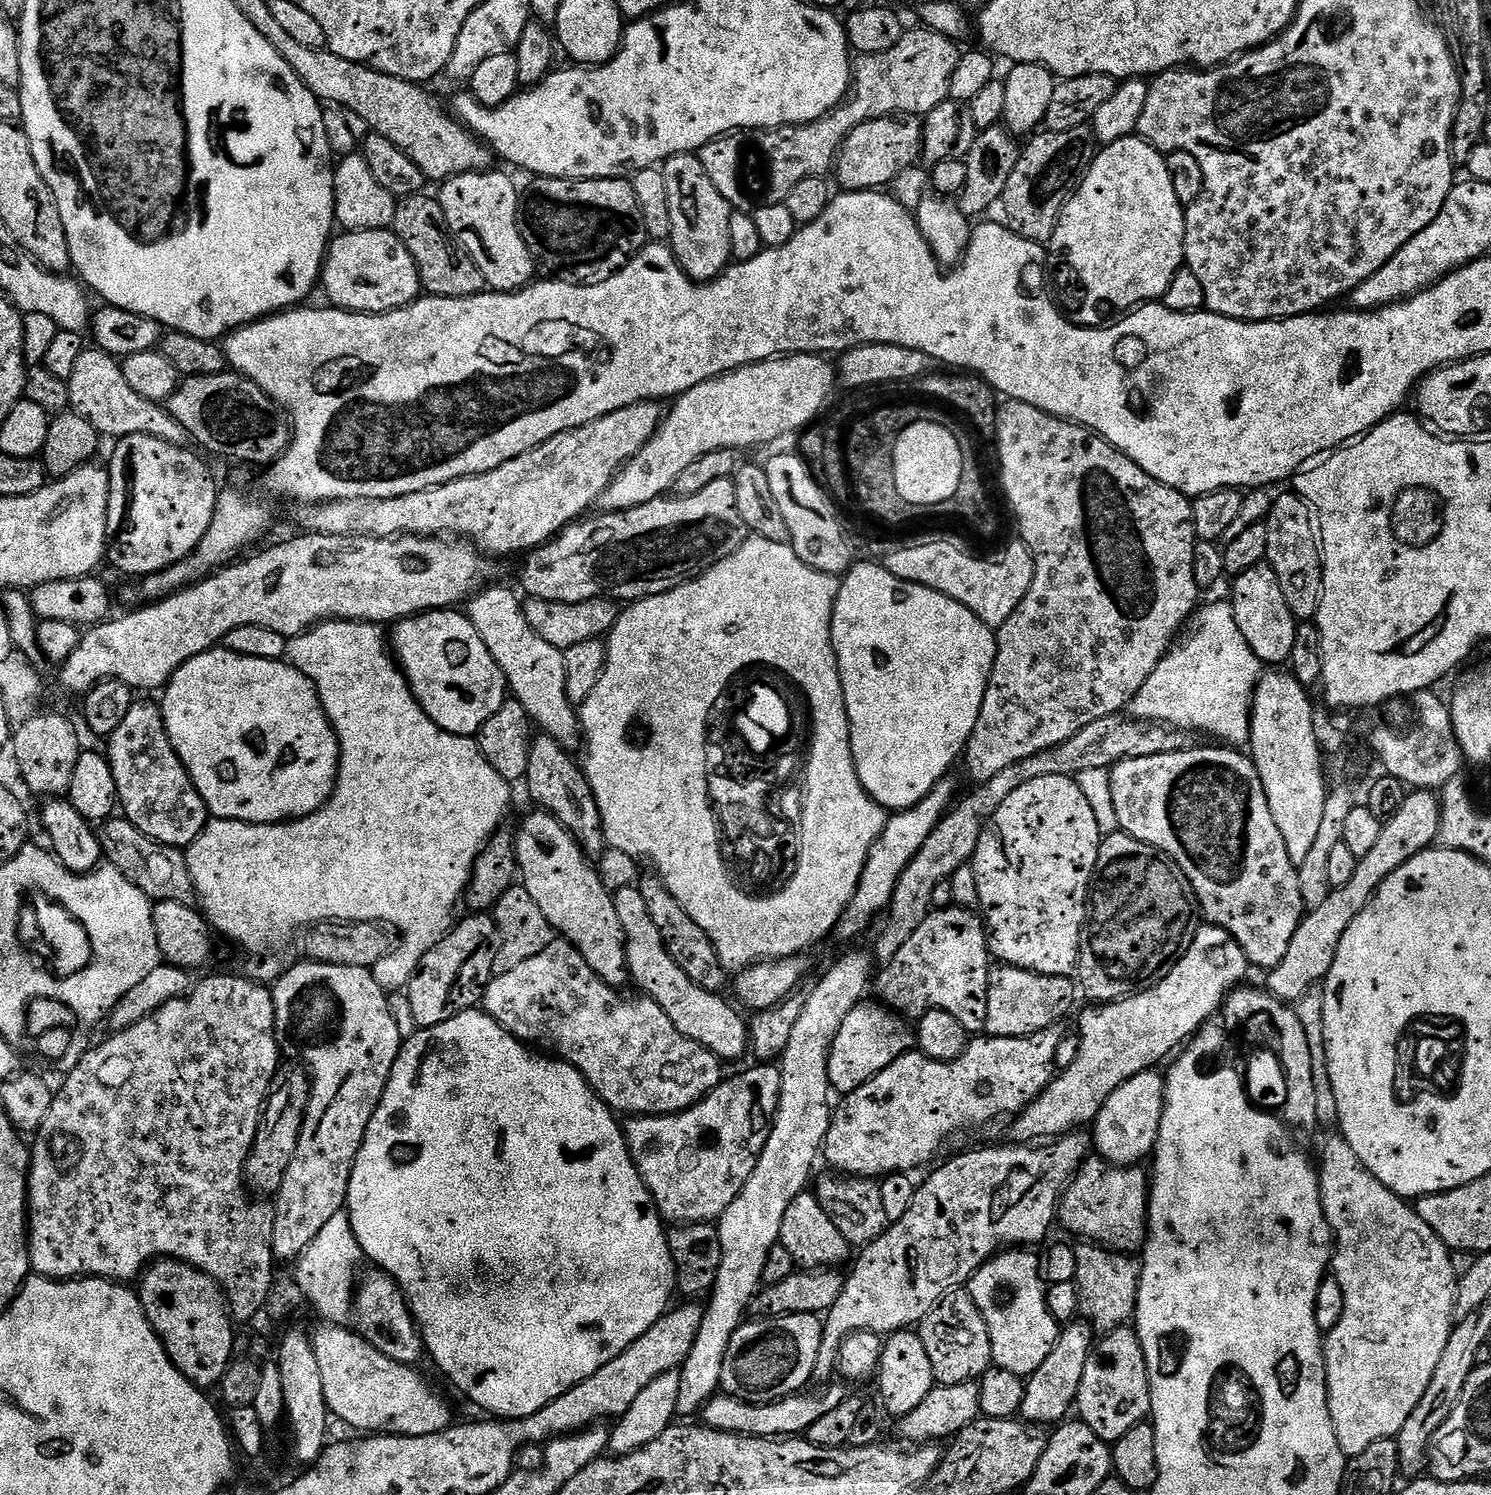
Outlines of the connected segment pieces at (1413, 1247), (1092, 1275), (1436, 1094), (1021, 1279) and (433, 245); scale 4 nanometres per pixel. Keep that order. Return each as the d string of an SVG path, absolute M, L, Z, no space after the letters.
M1339 1134L1329 1135L1324 1144L1324 1157L1318 1160L1320 1174L1320 1201L1324 1207L1324 1213L1328 1224L1332 1228L1334 1237L1334 1251L1330 1265L1331 1275L1336 1277L1338 1286L1342 1286L1342 1298L1346 1298L1346 1310L1342 1310L1342 1319L1334 1330L1326 1333L1324 1341L1324 1361L1326 1362L1326 1378L1328 1379L1328 1401L1330 1402L1330 1418L1334 1422L1334 1434L1338 1434L1338 1446L1342 1446L1345 1457L1351 1458L1362 1454L1366 1446L1379 1440L1391 1440L1406 1426L1406 1418L1414 1414L1414 1406L1422 1402L1422 1394L1426 1394L1426 1386L1430 1386L1430 1378L1434 1378L1434 1370L1438 1367L1438 1358L1442 1358L1442 1350L1450 1338L1454 1327L1456 1314L1456 1282L1458 1273L1452 1264L1453 1253L1444 1245L1442 1238L1418 1218L1415 1207L1405 1197L1394 1194L1350 1150L1350 1142L1346 1142Z
M1091 1242L1075 1245L1078 1258L1076 1288L1079 1302L1079 1315L1091 1324L1093 1333L1107 1334L1125 1327L1136 1315L1140 1269L1131 1255L1113 1252Z
M1420 1012L1400 1028L1396 1035L1396 1044L1392 1044L1392 1100L1396 1100L1396 1108L1413 1108L1420 1100L1456 1100L1460 1092L1464 1092L1464 1076L1468 1076L1468 1048L1472 1048L1472 1036L1468 1036L1468 1020L1464 1016L1452 1016L1452 1012Z
M1004 1250L986 1261L966 1285L990 1334L992 1363L1027 1378L1046 1362L1060 1337L1061 1325L1047 1306L1048 1288L1040 1272L1040 1256L1032 1250Z
M428 194L406 196L396 201L396 213L391 231L404 243L406 250L418 266L421 289L430 296L446 298L466 298L478 296L485 291L482 270L470 258L470 254L459 240L448 231L446 214L442 214L439 199L428 197Z

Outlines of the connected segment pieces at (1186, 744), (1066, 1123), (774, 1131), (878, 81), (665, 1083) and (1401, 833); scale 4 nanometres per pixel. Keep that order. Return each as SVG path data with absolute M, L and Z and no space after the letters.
M1123 715L1098 718L1098 722L1090 722L1090 726L1074 734L1074 738L1068 738L1058 746L1050 746L1050 750L1042 750L1042 754L1034 754L1034 758L1022 759L1021 762L1008 766L990 778L989 782L977 785L961 803L959 801L931 832L930 837L926 838L926 842L914 856L914 861L910 862L910 866L898 880L894 898L886 909L888 925L881 930L880 937L876 940L875 959L881 965L886 965L894 958L894 954L898 954L898 950L902 950L902 946L906 946L906 941L913 936L914 930L918 930L918 926L926 922L929 912L933 911L935 887L938 883L951 879L955 870L971 861L989 818L1019 787L1032 782L1034 778L1051 776L1074 778L1082 774L1082 770L1111 769L1113 764L1123 760L1189 752L1190 749L1197 747L1197 737L1191 732L1184 731L1183 728L1172 728L1169 724L1158 724L1150 720L1124 719Z
M1205 923L1196 932L1196 940L1188 953L1181 958L1178 966L1174 966L1174 970L1170 970L1170 974L1161 984L1145 992L1139 992L1137 996L1115 1000L1113 1004L1088 1006L1092 1008L1086 1009L1080 1016L1080 1049L1077 1050L1076 1057L1069 1062L1065 1072L1063 1069L1049 1082L1044 1093L1033 1104L1028 1105L1019 1116L1015 1117L1016 1132L1024 1139L1021 1141L1040 1142L1045 1138L1059 1138L1091 1125L1102 1110L1106 1098L1110 1098L1110 1094L1114 1094L1118 1086L1122 1086L1138 1074L1160 1066L1156 1064L1162 1063L1172 1051L1175 1053L1181 1045L1191 1041L1203 1029L1200 1027L1215 1012L1217 1015L1223 1009L1229 993L1245 983L1244 975L1248 971L1250 971L1248 959L1236 939L1226 930Z
M852 952L844 956L817 984L812 993L804 996L802 1015L790 1034L790 1042L786 1042L786 1050L780 1055L778 1067L780 1069L780 1105L776 1107L776 1116L772 1120L772 1129L768 1131L768 1141L754 1166L754 1174L742 1186L738 1198L720 1215L718 1231L720 1234L720 1249L722 1260L718 1270L718 1278L714 1282L710 1299L704 1308L702 1326L698 1330L698 1338L694 1338L694 1346L690 1346L690 1354L684 1365L678 1369L680 1385L678 1386L678 1404L676 1411L681 1417L692 1416L701 1411L704 1405L721 1391L722 1362L726 1362L726 1350L730 1346L730 1338L745 1323L746 1313L756 1293L762 1287L764 1271L766 1270L766 1254L779 1241L782 1230L782 1214L786 1214L790 1202L798 1198L798 1194L809 1187L813 1179L812 1167L821 1155L824 1139L832 1125L833 1105L828 1105L828 1055L832 1049L834 1038L838 1038L838 1030L842 1030L842 1022L846 1022L846 1014L854 1010L870 992L870 985L874 980L874 960L864 952Z
M916 26L913 32L912 29L905 31L898 46L893 46L882 54L860 56L852 69L852 87L845 103L840 104L833 112L827 112L825 116L814 122L794 124L790 128L783 129L781 136L784 137L781 140L769 142L768 152L766 148L766 168L770 173L770 188L772 184L771 199L783 202L790 194L790 190L794 190L794 186L798 186L798 182L802 182L802 178L827 177L833 171L836 155L840 152L840 147L844 145L844 140L852 130L862 126L862 122L897 114L927 117L928 113L934 110L934 106L949 99L950 78L954 78L954 70L960 61L960 54L961 49L958 47L957 41L937 32L931 32L930 29L923 26Z
M556 938L530 962L522 962L501 976L493 975L482 1008L517 1040L555 1053L565 1064L577 1068L617 1114L629 1112L632 1118L673 1116L709 1096L722 1079L720 1059L678 1034L674 1022L653 1000L623 1000L620 995L590 970L573 944Z
M1412 790L1407 793L1399 808L1388 820L1383 821L1384 829L1378 842L1358 859L1358 870L1354 870L1354 878L1346 882L1346 886L1338 886L1332 890L1330 898L1322 902L1322 906L1311 909L1300 921L1298 930L1290 941L1290 947L1282 957L1282 962L1267 973L1267 991L1285 1002L1299 1002L1305 995L1313 991L1328 976L1330 966L1334 966L1334 954L1338 954L1338 942L1342 942L1342 934L1350 930L1350 922L1366 910L1372 901L1372 895L1398 870L1398 866L1406 866L1410 858L1433 847L1440 834L1440 801L1435 791Z

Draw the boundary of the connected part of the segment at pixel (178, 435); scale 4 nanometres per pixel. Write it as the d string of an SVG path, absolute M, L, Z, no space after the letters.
M95 346L85 347L68 379L70 408L94 426L101 437L119 438L134 434L147 434L162 438L162 442L183 445L188 440L187 430L169 414L167 407L150 402L137 394L126 382L121 361L101 352Z

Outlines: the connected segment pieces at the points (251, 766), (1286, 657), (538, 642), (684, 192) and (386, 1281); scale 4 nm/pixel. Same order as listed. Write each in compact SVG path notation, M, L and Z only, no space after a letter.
M217 646L211 652L203 652L187 660L172 675L162 695L160 712L164 715L166 734L178 754L178 758L186 766L188 777L194 782L198 794L202 794L202 802L206 802L209 813L218 820L241 820L247 824L283 824L290 820L300 820L303 816L314 814L332 797L336 788L336 770L340 767L340 743L332 723L328 720L326 710L316 693L316 687L290 662L284 660L267 660L266 658L246 658L242 654L229 652L223 646Z
M1265 562L1235 577L1231 584L1230 603L1234 610L1234 622L1238 622L1238 630L1242 630L1242 638L1246 638L1250 650L1254 650L1261 665L1287 665L1292 658L1298 621L1290 606L1286 606L1286 594L1282 590L1282 582L1278 582L1278 574L1274 574Z
M488 586L477 591L467 605L466 614L474 622L474 630L478 630L482 642L486 642L486 650L490 650L494 662L498 662L504 675L507 691L524 707L526 714L532 719L533 725L538 726L541 733L554 737L561 744L572 746L575 740L581 739L582 733L577 709L570 702L570 698L566 698L566 662L563 651L550 646L550 642L546 642L542 638L538 638L538 634L534 634L530 622L526 622L521 597L516 597L508 588L492 587Z
M683 152L665 160L662 171L666 178L666 194L670 194L670 247L673 256L691 280L715 280L732 260L730 250L730 218L734 209L718 194L706 166L695 152Z
M379 1270L371 1271L359 1277L358 1287L354 1292L355 1331L386 1358L398 1364L419 1365L420 1355L423 1357L426 1352L424 1337L420 1335L416 1321L412 1318L412 1309L404 1299L404 1293L388 1273Z

